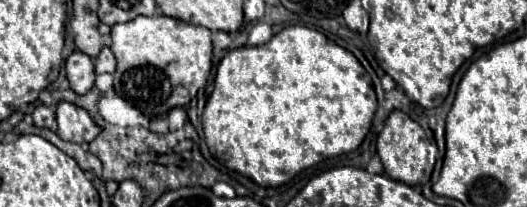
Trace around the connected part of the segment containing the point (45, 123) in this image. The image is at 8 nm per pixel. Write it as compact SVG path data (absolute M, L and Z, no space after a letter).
M39 104L35 110L33 110L33 122L41 128L49 128L49 130L57 130L57 122L55 122L55 110L49 108L49 106L43 106Z

